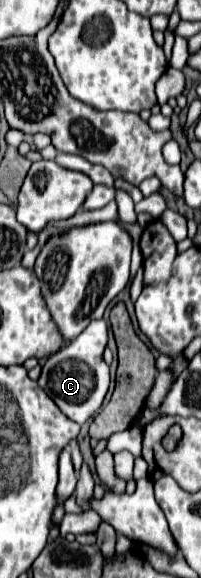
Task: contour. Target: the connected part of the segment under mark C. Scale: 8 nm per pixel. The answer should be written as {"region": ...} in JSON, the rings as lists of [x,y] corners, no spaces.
{"region":[[[93,320],[81,336],[65,344],[59,352],[47,358],[43,372],[39,376],[39,386],[47,396],[59,406],[59,410],[77,424],[85,424],[103,404],[109,390],[109,366],[103,360],[103,350],[107,346],[107,322]]]}

